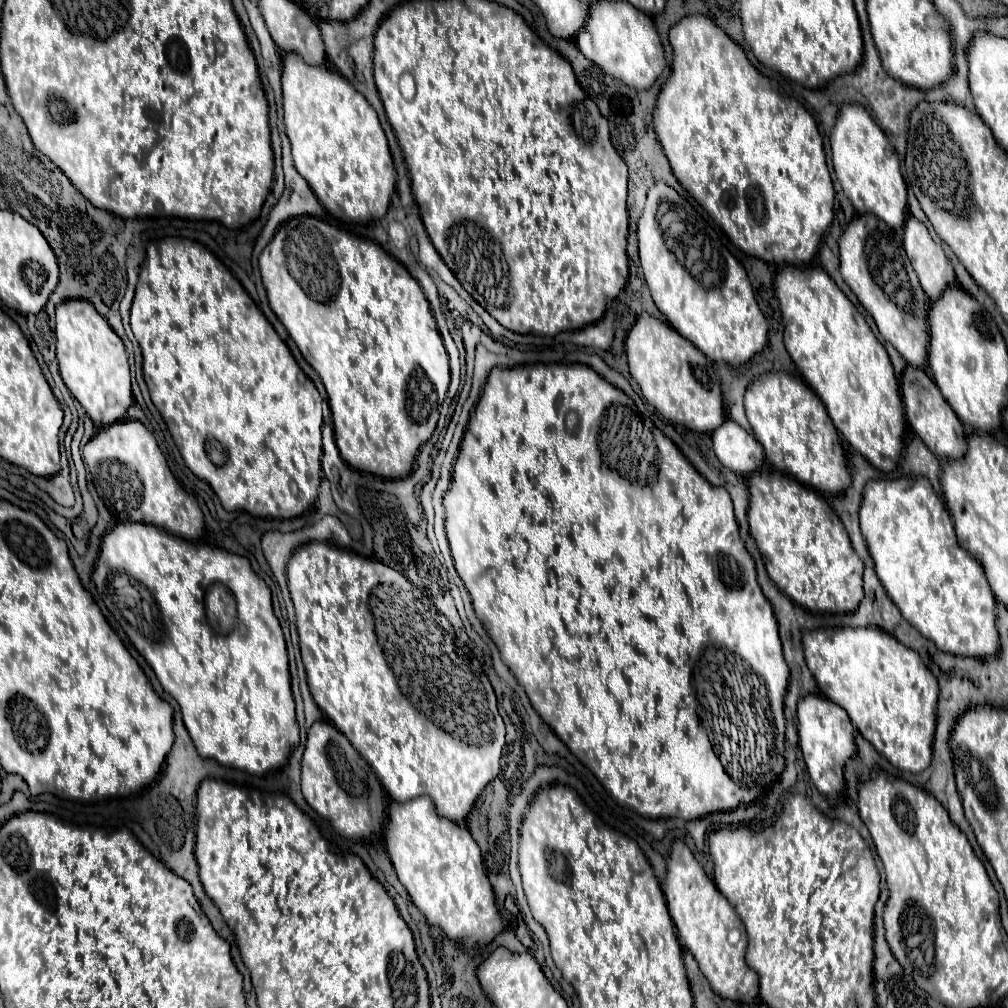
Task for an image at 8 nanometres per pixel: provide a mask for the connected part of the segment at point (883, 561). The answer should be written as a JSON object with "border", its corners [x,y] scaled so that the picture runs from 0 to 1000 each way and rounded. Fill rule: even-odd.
{"border":[[[921,474],[862,477],[855,492],[853,526],[861,538],[869,571],[901,619],[946,651],[976,655],[990,647],[988,595],[976,563],[952,544],[942,510]]]}

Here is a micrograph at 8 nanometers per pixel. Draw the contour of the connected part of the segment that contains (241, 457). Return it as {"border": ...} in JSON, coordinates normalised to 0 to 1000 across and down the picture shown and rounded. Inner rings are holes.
{"border":[[[167,235],[161,237],[158,242],[147,244],[147,254],[141,262],[139,276],[135,282],[135,294],[131,300],[129,308],[129,321],[131,329],[141,345],[141,367],[143,367],[143,377],[149,387],[149,395],[157,409],[161,411],[167,429],[171,431],[185,462],[200,476],[204,476],[214,492],[218,494],[218,500],[222,506],[244,506],[250,512],[260,512],[260,514],[294,514],[302,506],[306,506],[313,494],[315,494],[315,482],[319,476],[319,466],[317,466],[317,452],[319,452],[319,395],[310,381],[310,377],[304,375],[304,371],[298,367],[294,361],[292,353],[288,351],[286,343],[278,337],[270,321],[260,313],[252,298],[248,298],[246,290],[240,286],[240,282],[230,274],[230,270],[200,242],[185,236]]]}

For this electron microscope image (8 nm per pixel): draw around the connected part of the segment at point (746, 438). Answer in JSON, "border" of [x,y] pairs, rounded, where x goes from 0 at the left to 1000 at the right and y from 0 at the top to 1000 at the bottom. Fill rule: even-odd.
{"border":[[[724,415],[708,427],[706,438],[710,454],[726,468],[742,472],[758,460],[758,446],[752,437]]]}

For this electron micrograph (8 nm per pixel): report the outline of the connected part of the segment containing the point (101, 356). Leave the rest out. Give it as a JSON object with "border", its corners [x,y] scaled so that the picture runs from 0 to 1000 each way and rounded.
{"border":[[[65,298],[56,306],[56,333],[62,377],[89,417],[95,423],[107,423],[123,415],[133,393],[129,385],[127,351],[119,333],[85,298]]]}

